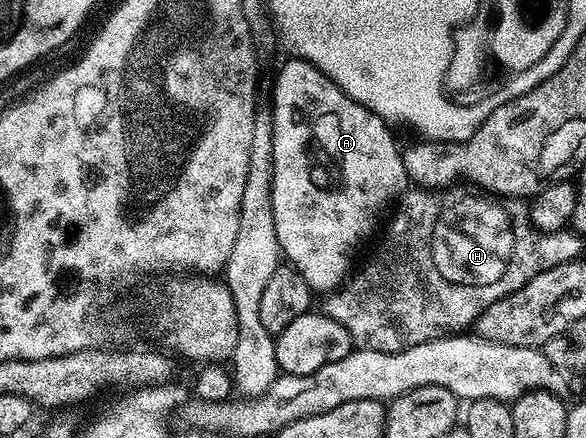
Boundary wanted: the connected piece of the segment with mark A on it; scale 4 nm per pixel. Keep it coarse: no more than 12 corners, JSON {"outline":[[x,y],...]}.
{"outline":[[292,57],[271,104],[275,233],[333,293],[405,194],[390,124]]}

